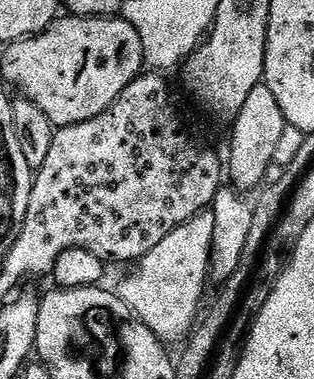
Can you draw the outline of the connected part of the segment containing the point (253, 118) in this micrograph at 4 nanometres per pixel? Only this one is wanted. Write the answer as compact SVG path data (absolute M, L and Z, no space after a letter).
M260 83L238 112L233 121L234 137L230 140L230 160L228 156L228 176L232 179L233 187L239 190L254 188L266 176L266 171L274 164L276 146L279 145L280 134L286 127L286 119L280 110L280 106L273 96L272 90L268 90L266 83Z

